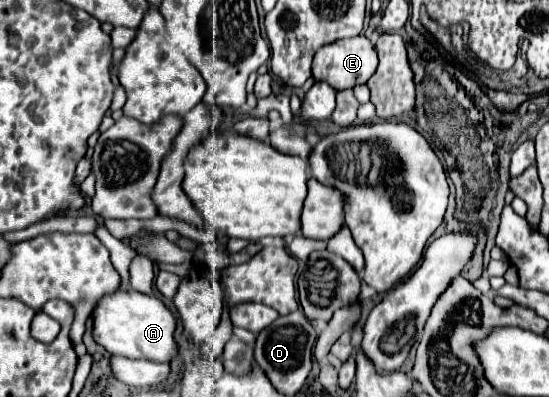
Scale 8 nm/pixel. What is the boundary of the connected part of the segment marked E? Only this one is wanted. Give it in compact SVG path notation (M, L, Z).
M367 36L335 40L313 58L313 78L329 82L335 90L365 84L377 70L377 52Z

